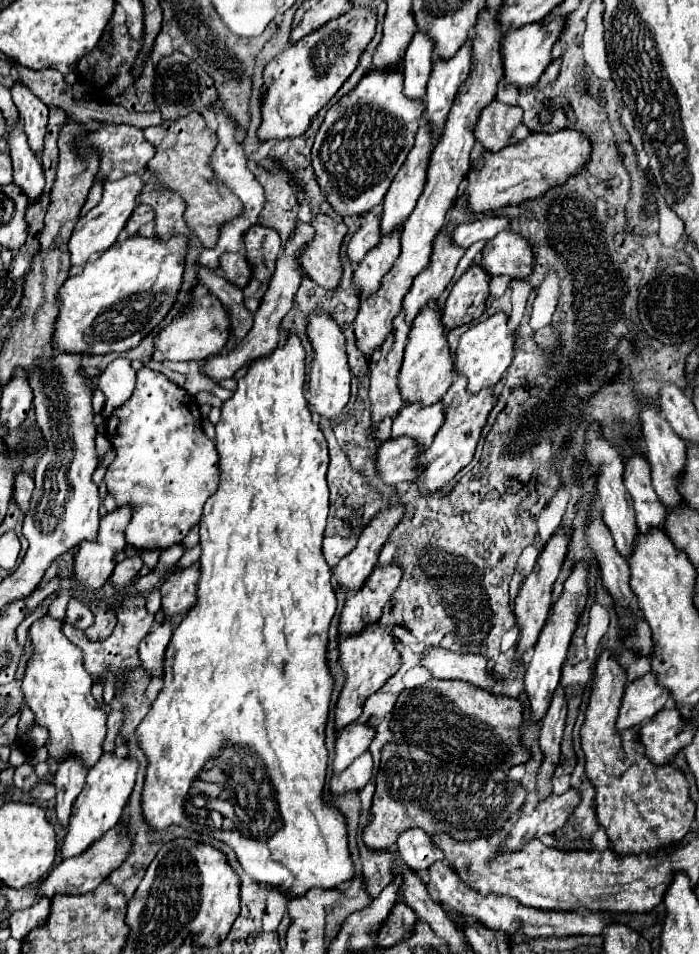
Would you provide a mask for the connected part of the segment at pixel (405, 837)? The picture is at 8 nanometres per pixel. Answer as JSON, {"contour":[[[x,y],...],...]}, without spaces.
{"contour":[[[405,829],[397,839],[397,849],[401,859],[417,873],[425,873],[431,863],[443,859],[443,853],[439,855],[439,849],[423,829]]]}

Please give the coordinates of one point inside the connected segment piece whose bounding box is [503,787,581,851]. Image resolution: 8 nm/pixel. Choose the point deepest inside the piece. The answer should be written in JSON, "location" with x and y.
{"location":[551,814]}

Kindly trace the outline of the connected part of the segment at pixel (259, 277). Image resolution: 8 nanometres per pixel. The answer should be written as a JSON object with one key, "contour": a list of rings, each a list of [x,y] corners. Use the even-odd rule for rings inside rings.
{"contour":[[[253,225],[253,229],[247,229],[243,239],[245,239],[245,257],[251,267],[251,279],[243,287],[243,295],[245,295],[245,307],[251,313],[255,313],[261,303],[261,297],[267,291],[265,279],[269,285],[269,279],[275,271],[281,239],[275,229],[263,225]]]}

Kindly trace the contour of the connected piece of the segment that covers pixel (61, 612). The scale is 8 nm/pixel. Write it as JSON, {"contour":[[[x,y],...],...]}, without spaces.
{"contour":[[[67,590],[61,591],[60,595],[50,605],[49,615],[55,619],[64,619],[70,598],[70,593]]]}

